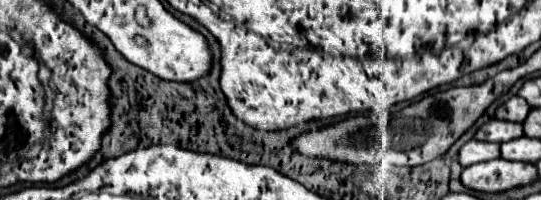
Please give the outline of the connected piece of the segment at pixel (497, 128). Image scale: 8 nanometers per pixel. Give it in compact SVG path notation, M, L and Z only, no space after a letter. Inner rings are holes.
M499 119L485 123L475 135L475 139L491 141L491 143L505 143L505 141L513 141L519 137L523 137L523 125L521 123L499 121Z

